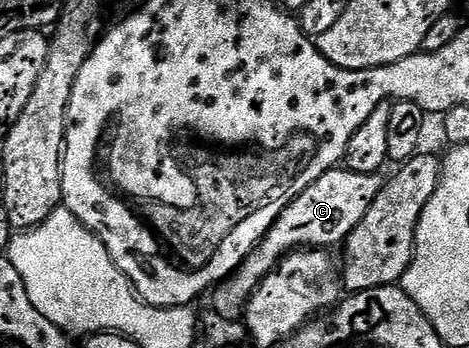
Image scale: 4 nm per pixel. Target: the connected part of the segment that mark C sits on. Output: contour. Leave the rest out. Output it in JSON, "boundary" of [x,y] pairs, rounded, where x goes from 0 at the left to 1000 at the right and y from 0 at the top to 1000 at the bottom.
{"boundary":[[[719,480],[695,491],[652,549],[633,560],[606,598],[591,629],[557,681],[552,701],[529,730],[493,793],[471,816],[461,842],[456,888],[482,914],[497,908],[501,888],[518,891],[537,839],[557,807],[597,759],[616,727],[642,710],[708,710],[723,707],[742,690],[742,678],[772,641],[772,618],[789,601],[789,583],[806,572],[806,549],[814,549],[823,509],[817,494],[765,497],[740,480]]]}

